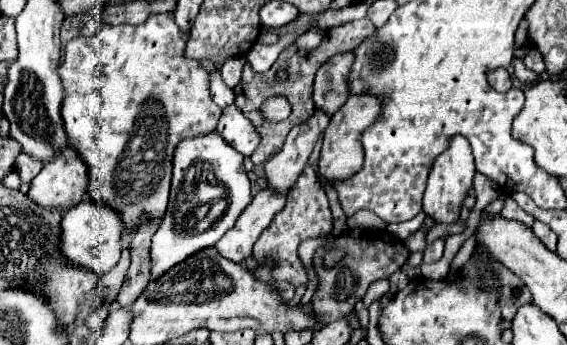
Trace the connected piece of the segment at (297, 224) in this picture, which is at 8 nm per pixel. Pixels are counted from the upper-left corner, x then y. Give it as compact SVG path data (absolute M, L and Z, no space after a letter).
M307 165L305 171L299 175L297 183L291 187L291 191L287 195L285 209L275 215L271 225L257 239L257 243L253 247L253 255L257 255L257 259L261 263L271 263L271 275L277 281L289 281L293 287L303 287L303 285L307 287L309 277L307 277L305 265L301 263L301 259L297 255L297 247L305 239L331 233L331 221L333 219L331 219L327 195L319 187L319 181L317 181L317 175L313 173L313 167Z

